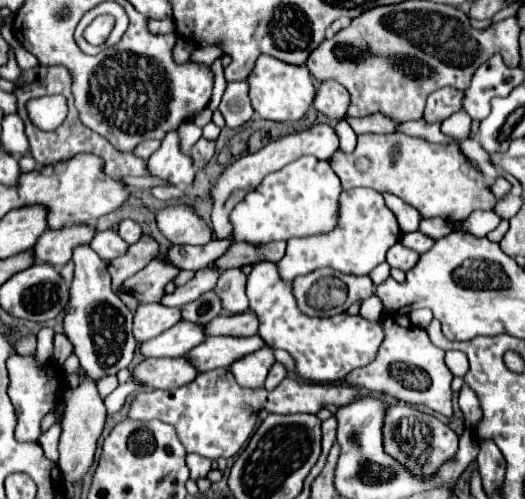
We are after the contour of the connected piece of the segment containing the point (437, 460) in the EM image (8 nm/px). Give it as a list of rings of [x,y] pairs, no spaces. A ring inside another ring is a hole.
[[[390,406],[386,410],[386,454],[402,462],[402,466],[406,466],[406,470],[412,470],[410,474],[416,474],[416,478],[434,478],[438,466],[452,460],[456,450],[458,434],[438,418],[408,406]]]

